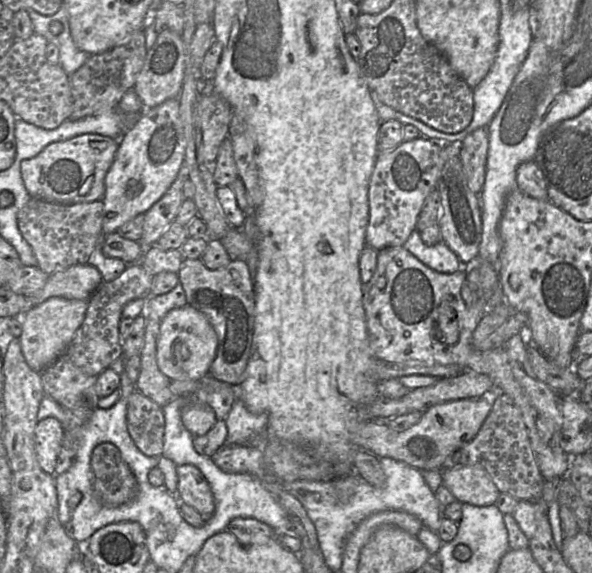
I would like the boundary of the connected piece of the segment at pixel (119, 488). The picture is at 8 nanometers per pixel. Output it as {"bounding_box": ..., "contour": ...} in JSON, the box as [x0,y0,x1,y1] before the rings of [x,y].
{"bounding_box":[91,443,137,507],"contour":[[[102,443],[96,446],[91,457],[91,467],[94,491],[103,505],[117,507],[137,497],[137,480],[114,444]]]}

